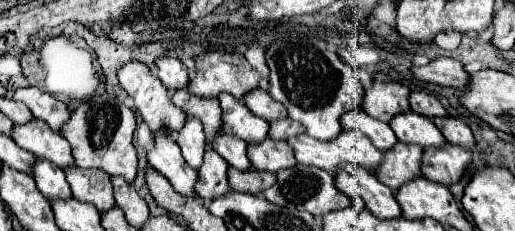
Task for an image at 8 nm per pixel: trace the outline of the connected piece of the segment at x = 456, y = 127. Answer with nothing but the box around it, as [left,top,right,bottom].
[432,116,474,150]

